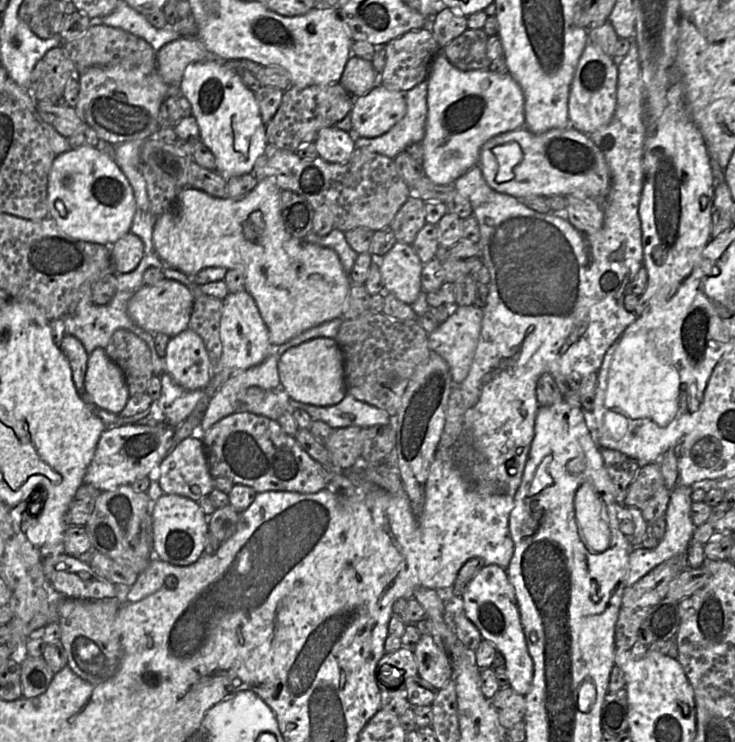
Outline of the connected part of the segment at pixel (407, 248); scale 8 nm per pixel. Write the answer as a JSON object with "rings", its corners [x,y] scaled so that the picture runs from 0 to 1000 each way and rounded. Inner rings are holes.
{"rings":[[[539,326],[514,352],[524,394],[533,395],[552,410],[561,410],[574,392],[577,357],[561,329]]]}

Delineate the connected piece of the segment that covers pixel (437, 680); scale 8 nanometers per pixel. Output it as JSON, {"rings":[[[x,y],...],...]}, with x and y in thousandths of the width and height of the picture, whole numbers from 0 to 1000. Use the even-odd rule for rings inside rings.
{"rings":[[[573,856],[562,880],[569,910],[595,930],[603,927],[611,916],[616,916],[614,888],[593,869],[588,856]]]}

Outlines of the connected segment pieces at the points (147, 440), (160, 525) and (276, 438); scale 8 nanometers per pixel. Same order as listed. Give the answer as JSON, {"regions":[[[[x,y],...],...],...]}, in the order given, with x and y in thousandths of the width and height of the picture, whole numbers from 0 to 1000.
{"regions":[[[[181,570],[146,575],[135,590],[113,651],[122,652],[136,662],[147,662],[165,654],[177,654],[185,646],[208,642],[220,619],[234,605],[235,584],[237,577],[226,570]]],[[[222,666],[205,682],[208,747],[212,753],[237,763],[257,763],[278,745],[283,699],[271,679],[250,668]]],[[[320,555],[293,570],[280,584],[272,585],[288,643],[305,643],[318,652],[344,658],[350,664],[392,662],[411,666],[434,663],[449,656],[450,633],[423,617],[403,594],[390,586],[377,567],[339,555]]]]}

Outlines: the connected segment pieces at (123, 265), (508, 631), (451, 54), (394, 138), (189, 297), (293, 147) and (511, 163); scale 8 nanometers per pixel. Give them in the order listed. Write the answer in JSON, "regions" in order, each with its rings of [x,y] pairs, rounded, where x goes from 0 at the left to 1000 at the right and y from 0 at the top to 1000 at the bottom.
{"regions":[[[[174,313],[151,330],[155,365],[174,368],[181,365],[196,344],[196,329],[184,315]]],[[[661,760],[635,787],[627,805],[630,825],[649,845],[656,861],[669,867],[684,881],[694,927],[716,937],[724,923],[725,891],[717,875],[699,791],[693,784],[688,767]]],[[[635,39],[612,55],[603,70],[611,84],[629,96],[665,94],[668,82],[663,77],[664,53],[657,39]]],[[[581,106],[550,124],[554,150],[551,156],[529,177],[510,186],[483,185],[486,199],[498,198],[505,204],[536,214],[559,194],[573,193],[578,183],[582,154]]],[[[234,376],[216,379],[208,384],[195,384],[177,402],[173,422],[184,438],[210,451],[223,449],[231,456],[256,442],[264,400],[259,389]]],[[[463,112],[416,117],[397,115],[386,123],[380,147],[361,170],[363,193],[380,201],[401,205],[411,193],[427,191],[434,175],[456,170],[478,152],[483,132]]],[[[776,168],[733,181],[705,173],[675,182],[654,198],[652,224],[669,255],[703,268],[793,261],[822,270],[831,252],[831,235],[819,204],[800,182]]]]}

